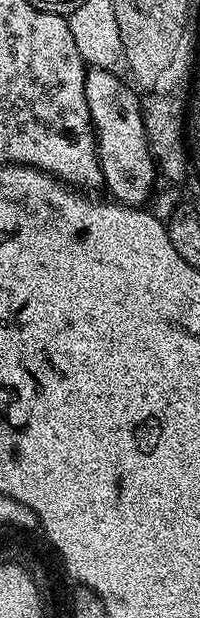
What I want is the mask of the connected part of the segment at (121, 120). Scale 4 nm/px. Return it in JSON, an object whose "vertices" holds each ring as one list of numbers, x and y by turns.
{"vertices":[[87,69,88,112,96,131,98,162,102,165,105,189,110,189,109,197,123,206,141,207,151,201,156,190,156,159,152,153,150,137,146,135,139,95,134,95,135,87,129,81,126,83,122,80,110,71]]}

